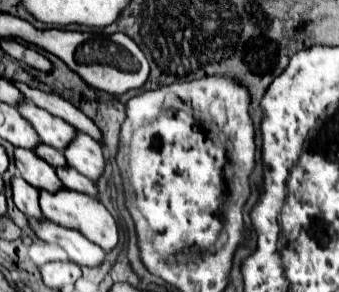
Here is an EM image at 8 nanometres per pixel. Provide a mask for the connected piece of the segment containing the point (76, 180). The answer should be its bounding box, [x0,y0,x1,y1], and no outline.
[55,166,97,196]

